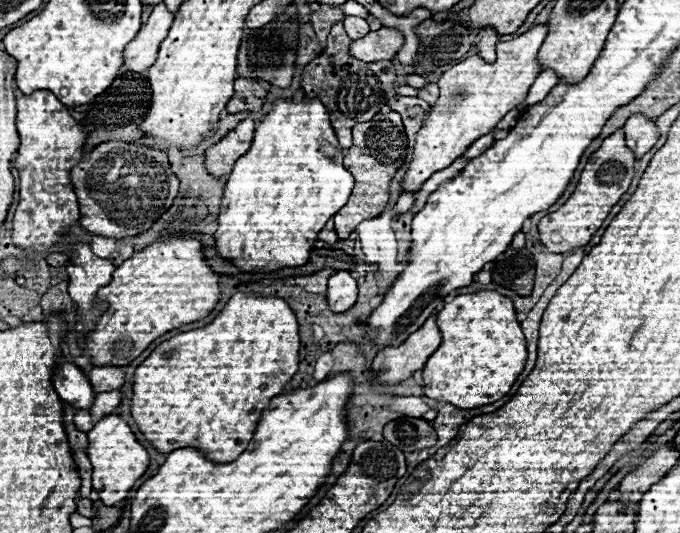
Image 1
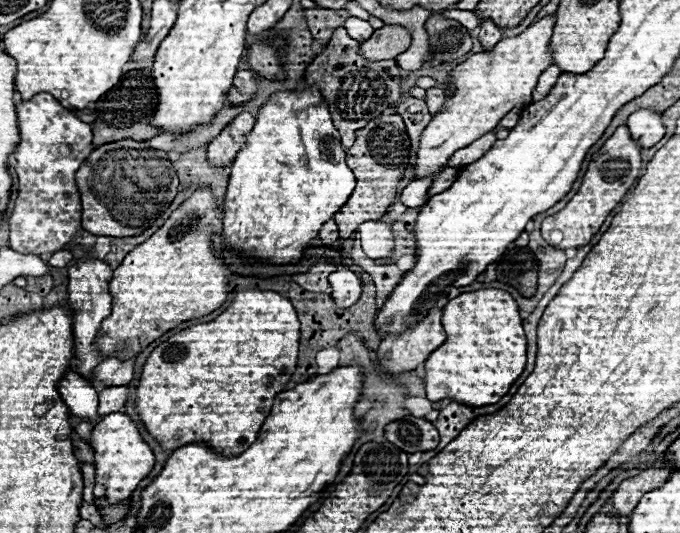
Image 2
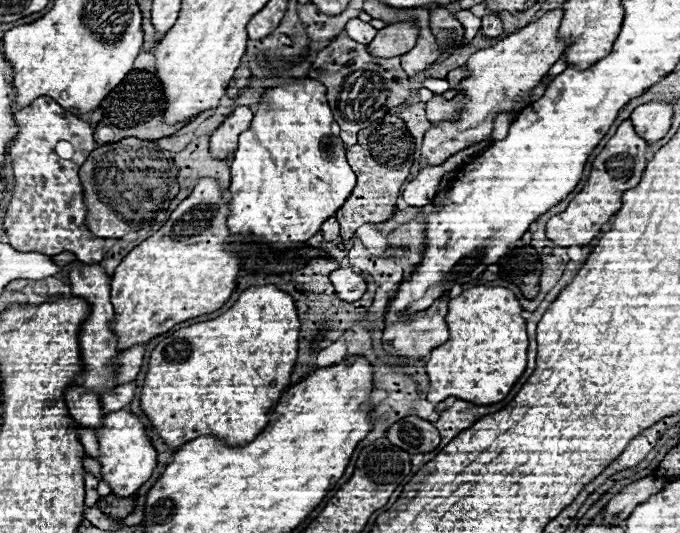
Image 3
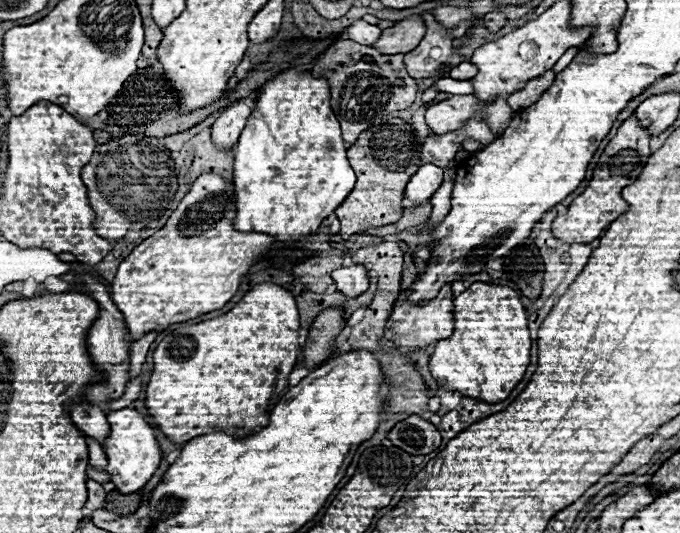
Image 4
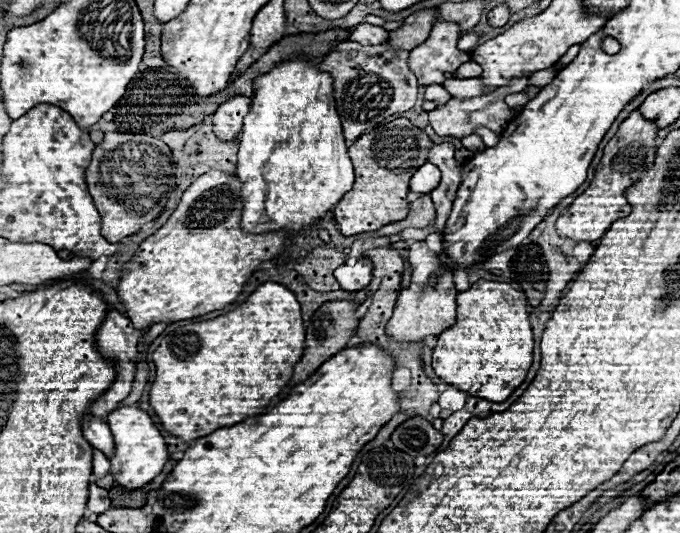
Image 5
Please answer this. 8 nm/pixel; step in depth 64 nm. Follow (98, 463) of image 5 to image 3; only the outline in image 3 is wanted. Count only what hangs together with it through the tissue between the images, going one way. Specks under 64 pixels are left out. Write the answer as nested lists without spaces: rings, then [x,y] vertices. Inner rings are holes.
[[[80,428],[78,430],[78,436],[80,436],[80,440],[82,440],[82,444],[84,444],[84,448],[86,448],[86,454],[90,456],[90,458],[100,458],[100,454],[98,454],[98,438],[96,438],[96,434],[92,432],[92,430],[86,430],[86,428]]]

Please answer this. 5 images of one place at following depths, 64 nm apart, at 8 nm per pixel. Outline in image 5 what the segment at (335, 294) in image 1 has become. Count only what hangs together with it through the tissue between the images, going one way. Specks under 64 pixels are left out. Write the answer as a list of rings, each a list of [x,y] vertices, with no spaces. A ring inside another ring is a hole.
[[[360,258],[354,264],[342,264],[334,270],[334,276],[344,290],[362,290],[372,280],[372,260]]]

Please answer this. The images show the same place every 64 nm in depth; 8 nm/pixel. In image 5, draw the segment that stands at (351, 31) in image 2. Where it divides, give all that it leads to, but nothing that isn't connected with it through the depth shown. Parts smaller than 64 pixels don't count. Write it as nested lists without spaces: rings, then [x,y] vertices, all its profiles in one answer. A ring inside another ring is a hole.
[[[358,24],[352,28],[350,34],[352,42],[360,42],[362,46],[378,46],[384,44],[388,40],[388,32],[380,26],[372,26],[372,24]]]

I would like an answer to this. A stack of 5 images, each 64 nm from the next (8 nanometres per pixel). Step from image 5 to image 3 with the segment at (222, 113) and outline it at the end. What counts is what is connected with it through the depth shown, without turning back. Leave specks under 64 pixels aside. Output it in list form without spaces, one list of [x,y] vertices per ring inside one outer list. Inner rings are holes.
[[[238,106],[210,136],[210,152],[214,158],[228,158],[236,150],[236,140],[252,120],[248,106]]]

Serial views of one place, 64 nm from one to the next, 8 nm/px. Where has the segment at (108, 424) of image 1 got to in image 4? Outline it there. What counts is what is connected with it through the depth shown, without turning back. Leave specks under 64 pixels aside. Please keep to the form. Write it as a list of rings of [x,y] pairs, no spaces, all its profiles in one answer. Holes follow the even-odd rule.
[[[122,408],[122,410],[108,412],[108,424],[110,424],[110,436],[104,444],[106,456],[108,456],[106,472],[112,476],[112,482],[122,494],[132,494],[140,490],[158,470],[160,460],[162,460],[162,450],[158,446],[152,426],[134,408]]]

